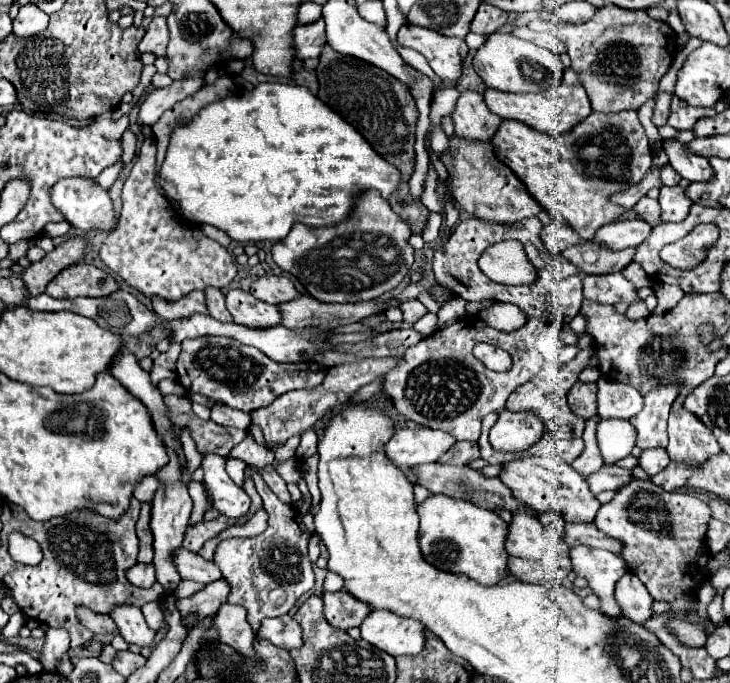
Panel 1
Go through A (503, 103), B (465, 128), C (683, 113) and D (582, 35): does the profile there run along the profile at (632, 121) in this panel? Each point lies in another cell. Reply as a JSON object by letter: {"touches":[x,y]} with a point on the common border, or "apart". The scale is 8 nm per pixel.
{"A":{"touches":[542,131]},"B":{"touches":[496,130]},"C":"apart","D":{"touches":[615,112]}}

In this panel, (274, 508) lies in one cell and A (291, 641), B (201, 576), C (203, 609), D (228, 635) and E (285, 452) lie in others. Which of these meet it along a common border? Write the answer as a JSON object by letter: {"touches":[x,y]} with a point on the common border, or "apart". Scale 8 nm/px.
{"A":{"touches":[270,617]},"B":{"touches":[217,569]},"C":{"touches":[227,585]},"D":{"touches":[245,613]},"E":"apart"}

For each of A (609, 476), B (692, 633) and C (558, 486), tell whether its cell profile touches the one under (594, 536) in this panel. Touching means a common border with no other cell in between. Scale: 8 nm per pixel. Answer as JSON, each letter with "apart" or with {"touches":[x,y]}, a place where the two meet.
{"A":"apart","B":{"touches":[610,536]},"C":{"touches":[579,522]}}

